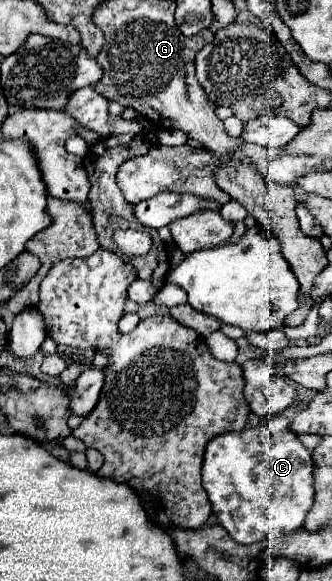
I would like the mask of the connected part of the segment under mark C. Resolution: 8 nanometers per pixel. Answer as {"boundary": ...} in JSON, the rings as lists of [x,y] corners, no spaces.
{"boundary":[[[281,418],[209,440],[201,474],[219,524],[239,544],[295,534],[303,528],[315,498],[313,458]]]}

